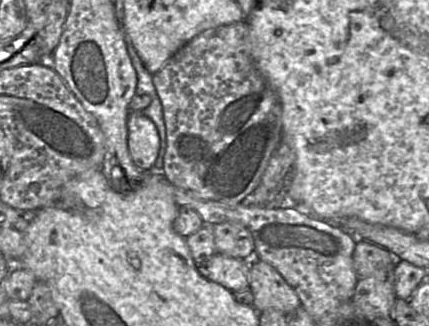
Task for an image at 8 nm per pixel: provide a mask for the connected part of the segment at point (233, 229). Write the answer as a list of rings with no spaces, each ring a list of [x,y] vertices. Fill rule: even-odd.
[[[233,222],[214,224],[216,252],[236,259],[252,257],[255,250],[252,233]]]

